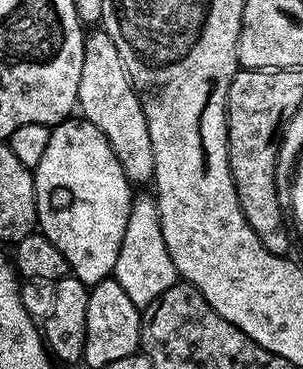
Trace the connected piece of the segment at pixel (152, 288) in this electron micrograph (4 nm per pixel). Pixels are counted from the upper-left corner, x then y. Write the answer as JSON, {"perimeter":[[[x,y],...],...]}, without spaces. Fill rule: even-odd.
{"perimeter":[[[136,195],[132,199],[129,222],[125,222],[125,238],[121,238],[121,254],[117,254],[113,279],[140,310],[161,298],[161,294],[165,294],[165,290],[177,282],[173,258],[169,258],[165,234],[161,234],[161,218],[154,195]]]}

